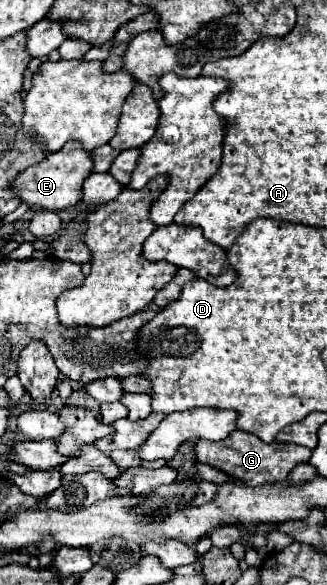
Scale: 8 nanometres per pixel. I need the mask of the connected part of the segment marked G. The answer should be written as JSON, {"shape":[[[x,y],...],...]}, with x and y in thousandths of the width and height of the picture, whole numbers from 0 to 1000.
{"shape":[[[719,735],[706,749],[688,749],[682,756],[633,756],[621,749],[596,752],[596,779],[602,790],[639,793],[713,817],[731,817],[755,831],[804,831],[804,827],[841,827],[878,821],[878,810],[908,797],[914,790],[939,790],[951,783],[951,769],[914,759],[853,759],[853,756],[804,756],[798,749],[780,749],[755,742],[749,735]]]}

